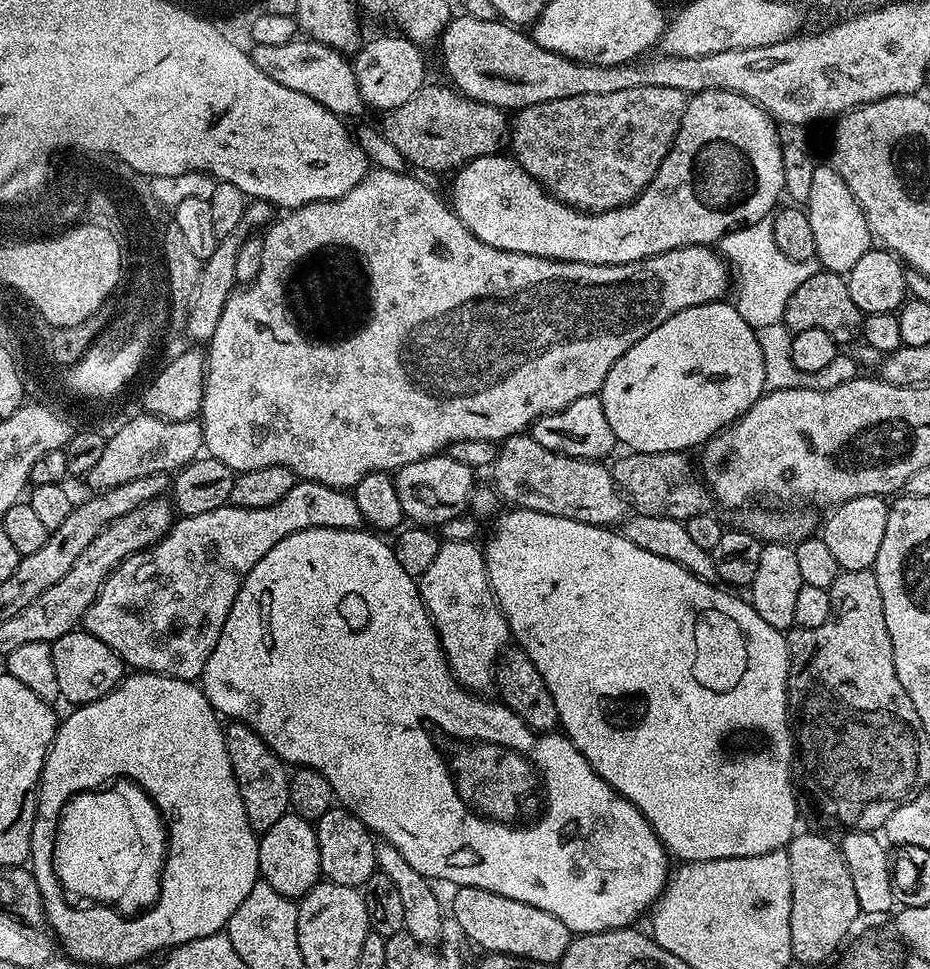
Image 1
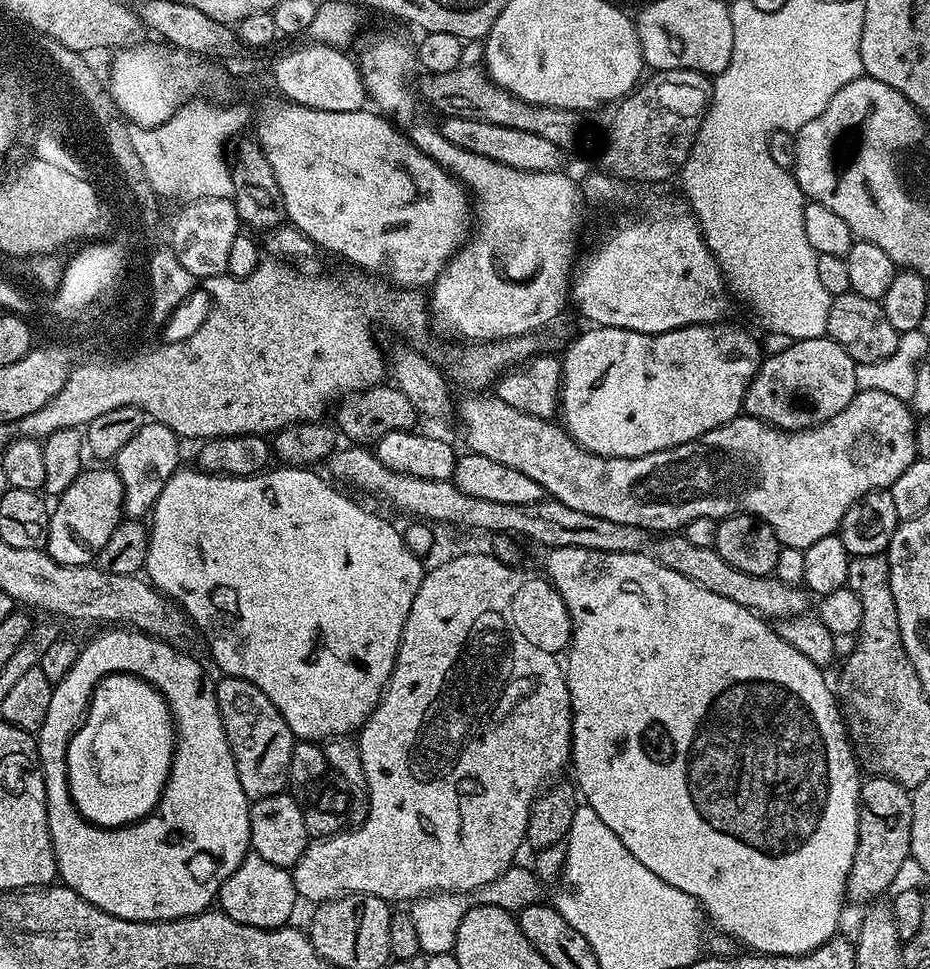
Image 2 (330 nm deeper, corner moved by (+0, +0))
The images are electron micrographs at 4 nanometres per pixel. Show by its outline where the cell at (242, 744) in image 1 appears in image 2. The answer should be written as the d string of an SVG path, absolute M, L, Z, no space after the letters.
M221 675L220 681L215 681L216 701L218 702L218 714L222 718L222 726L226 730L226 742L230 746L230 754L234 758L234 766L238 770L238 782L242 782L242 790L248 795L249 801L270 798L270 794L278 794L289 787L288 775L290 774L290 754L294 754L296 740L293 737L286 718L254 686L254 682L246 682L246 678L234 678Z

